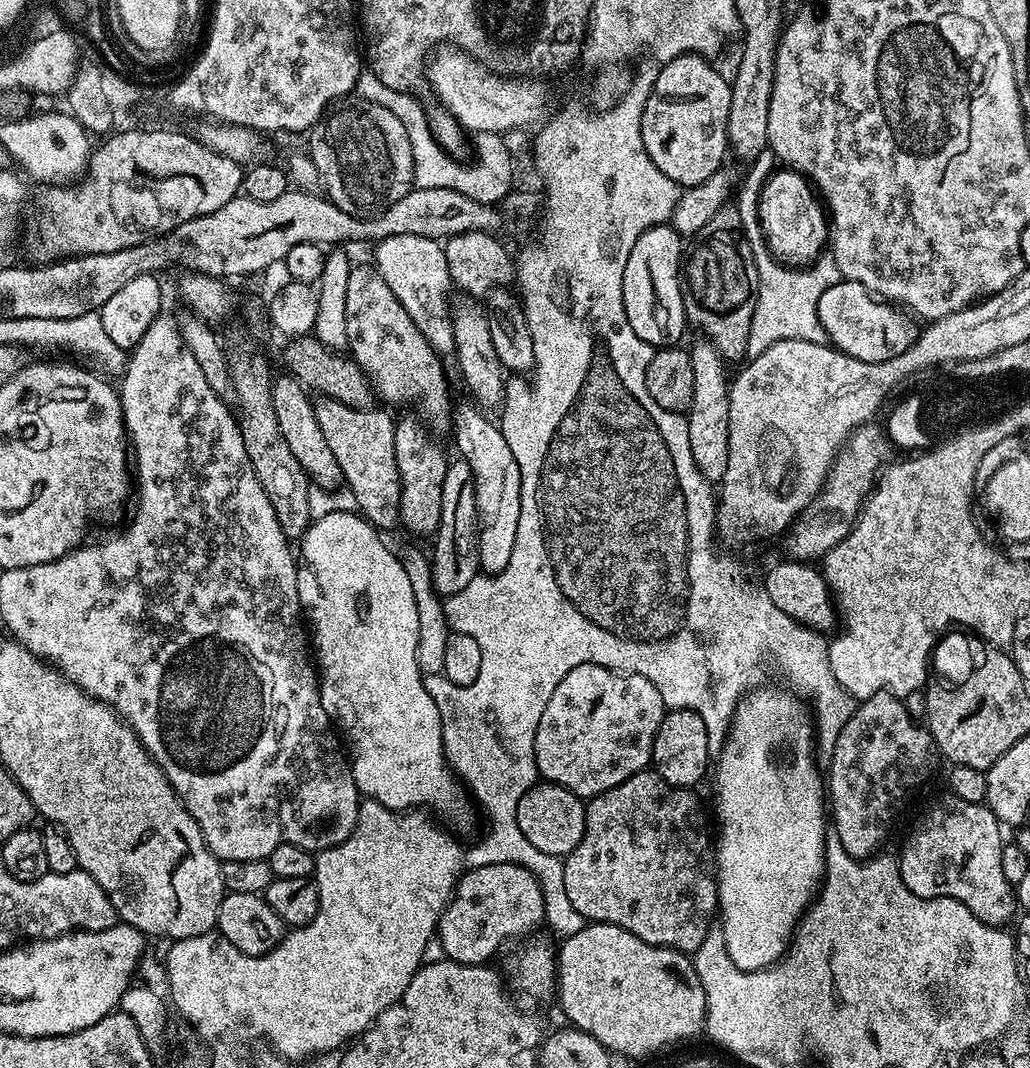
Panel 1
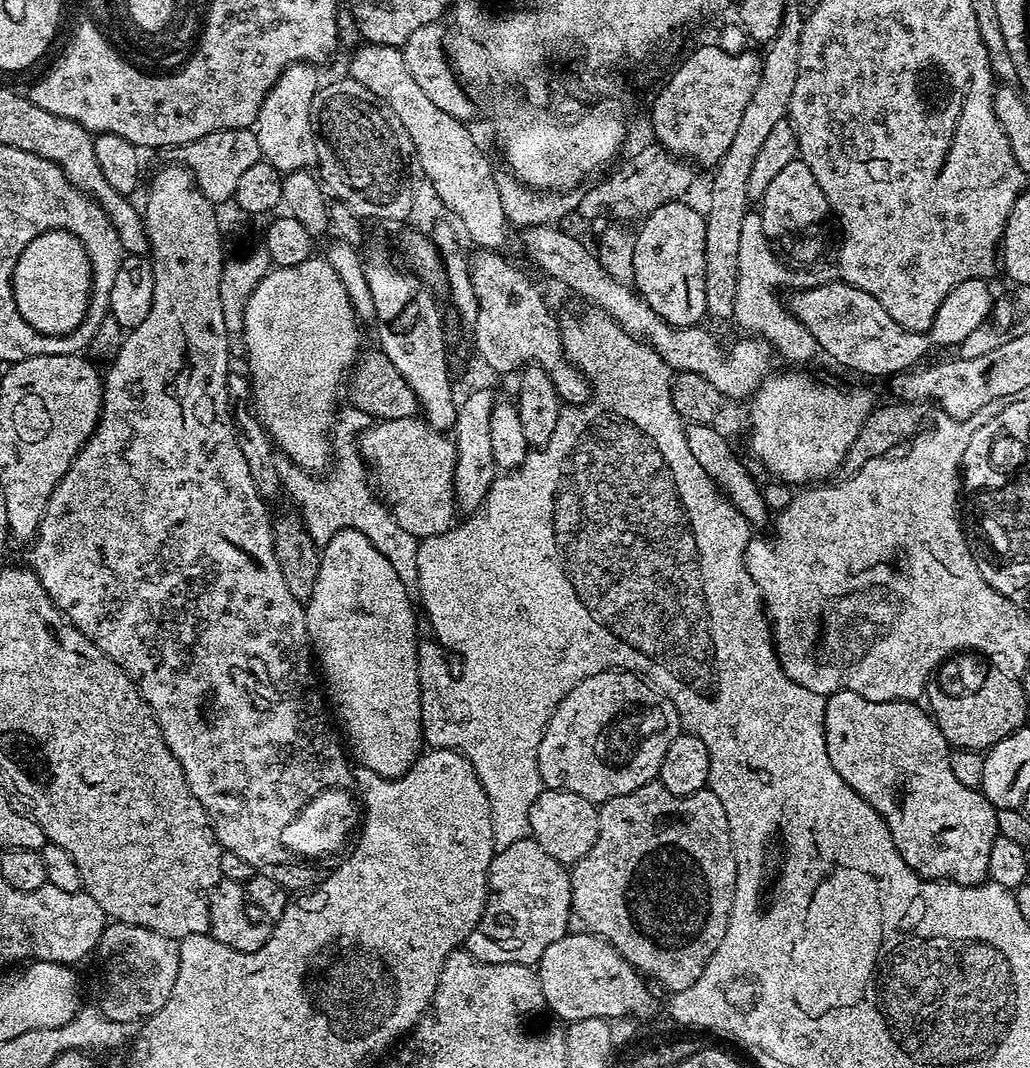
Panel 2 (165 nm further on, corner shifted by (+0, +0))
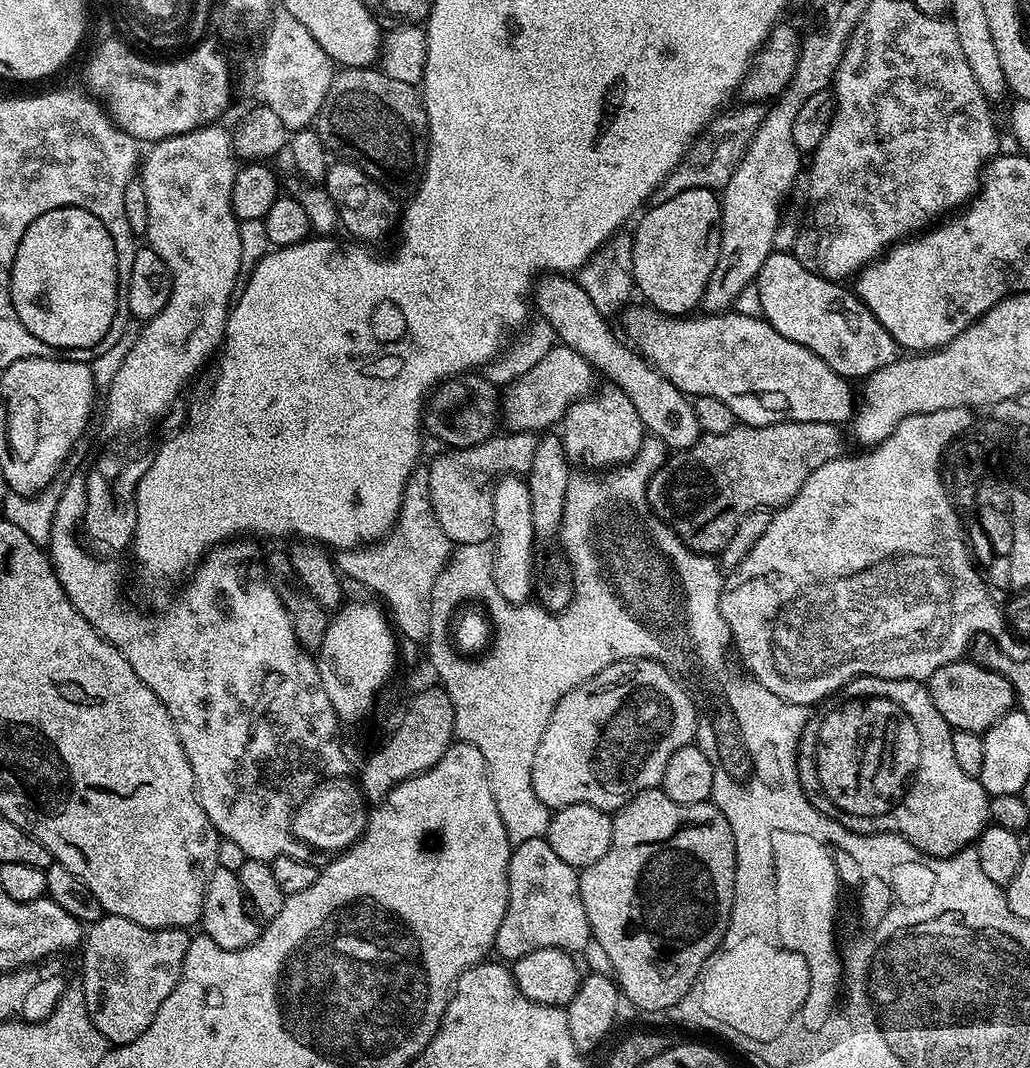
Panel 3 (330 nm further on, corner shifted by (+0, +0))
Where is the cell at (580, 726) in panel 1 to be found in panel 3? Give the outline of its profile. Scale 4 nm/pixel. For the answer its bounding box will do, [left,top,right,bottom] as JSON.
[534,660,695,810]

